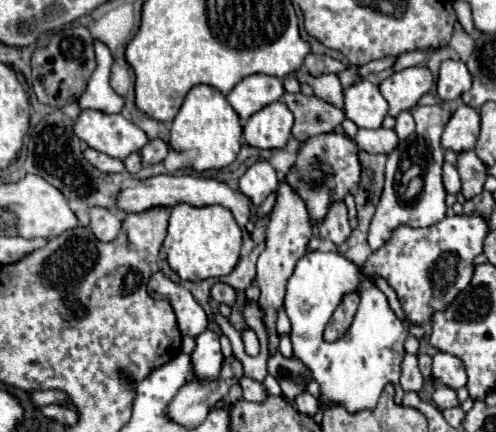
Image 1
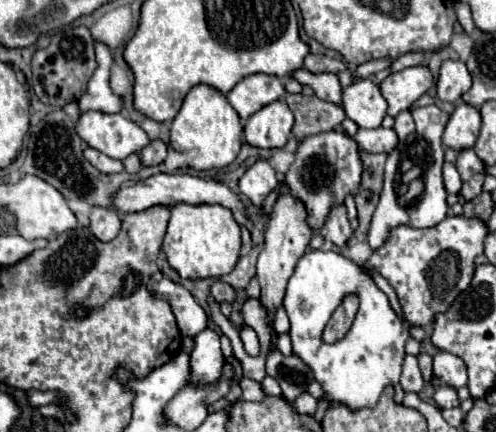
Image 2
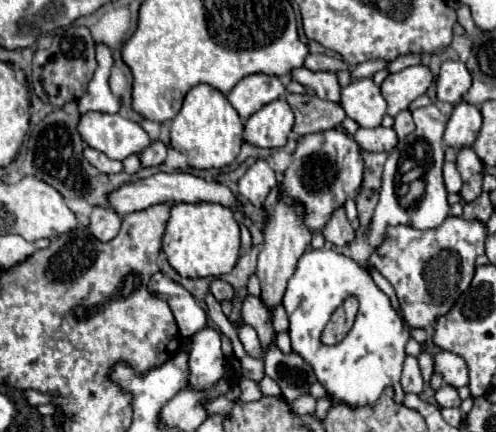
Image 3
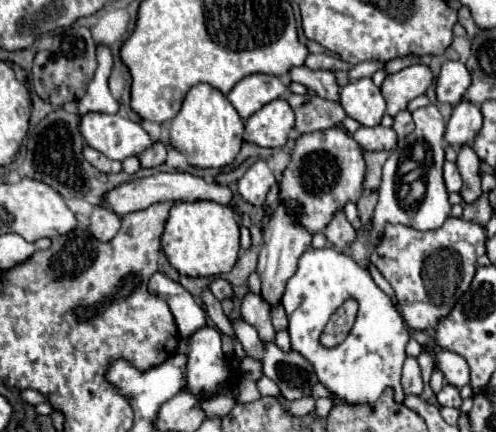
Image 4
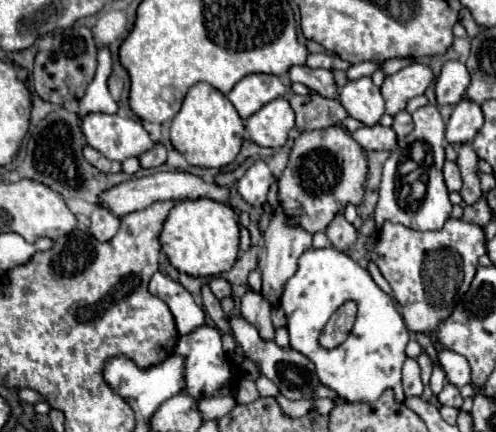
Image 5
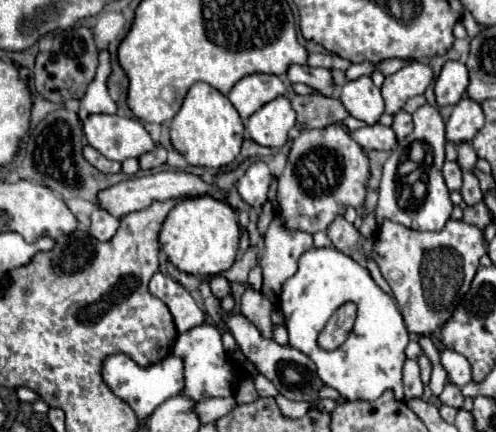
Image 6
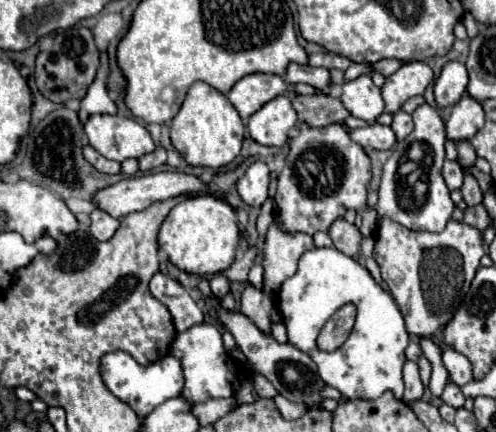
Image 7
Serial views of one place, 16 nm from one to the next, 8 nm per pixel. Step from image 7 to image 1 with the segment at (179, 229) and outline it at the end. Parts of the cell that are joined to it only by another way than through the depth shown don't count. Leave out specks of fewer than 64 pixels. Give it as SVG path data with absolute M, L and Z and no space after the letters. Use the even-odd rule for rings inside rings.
M178 204L170 210L164 250L170 268L182 280L200 282L206 278L226 276L228 272L234 270L234 266L240 260L240 246L242 246L242 230L228 208L224 206L194 208L188 204Z

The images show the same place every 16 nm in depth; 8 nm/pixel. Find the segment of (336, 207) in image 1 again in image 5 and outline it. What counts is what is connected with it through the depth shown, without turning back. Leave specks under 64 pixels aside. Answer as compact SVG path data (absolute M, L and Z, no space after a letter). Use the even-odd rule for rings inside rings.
M336 214L334 220L328 224L328 228L324 230L324 234L328 236L328 240L332 242L332 246L340 252L346 252L356 240L358 240L358 232L354 230L354 226L344 218L344 214Z

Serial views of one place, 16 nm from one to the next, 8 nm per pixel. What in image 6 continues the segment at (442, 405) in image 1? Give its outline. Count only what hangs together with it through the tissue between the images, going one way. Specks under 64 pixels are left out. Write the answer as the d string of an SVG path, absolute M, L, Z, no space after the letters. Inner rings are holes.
M446 384L444 390L442 390L442 394L438 398L440 398L442 404L452 406L452 408L462 408L462 404L464 404L464 398L462 398L460 390L454 384Z

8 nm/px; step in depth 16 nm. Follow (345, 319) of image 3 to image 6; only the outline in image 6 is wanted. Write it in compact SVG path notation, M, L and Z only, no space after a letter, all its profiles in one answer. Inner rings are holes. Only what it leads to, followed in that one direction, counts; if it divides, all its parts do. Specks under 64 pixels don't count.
M346 302L344 306L340 306L332 318L328 320L328 324L324 326L324 330L320 332L318 344L324 350L334 350L338 348L346 338L348 332L352 332L354 322L356 320L357 307L352 302Z

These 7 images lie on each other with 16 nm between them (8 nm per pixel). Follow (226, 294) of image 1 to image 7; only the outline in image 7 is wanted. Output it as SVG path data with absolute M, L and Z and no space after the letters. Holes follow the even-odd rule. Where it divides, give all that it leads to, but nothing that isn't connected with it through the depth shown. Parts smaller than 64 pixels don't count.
M214 274L210 278L210 288L212 288L212 294L216 298L224 298L228 292L230 292L230 286L228 286L228 280L222 276L222 274Z

